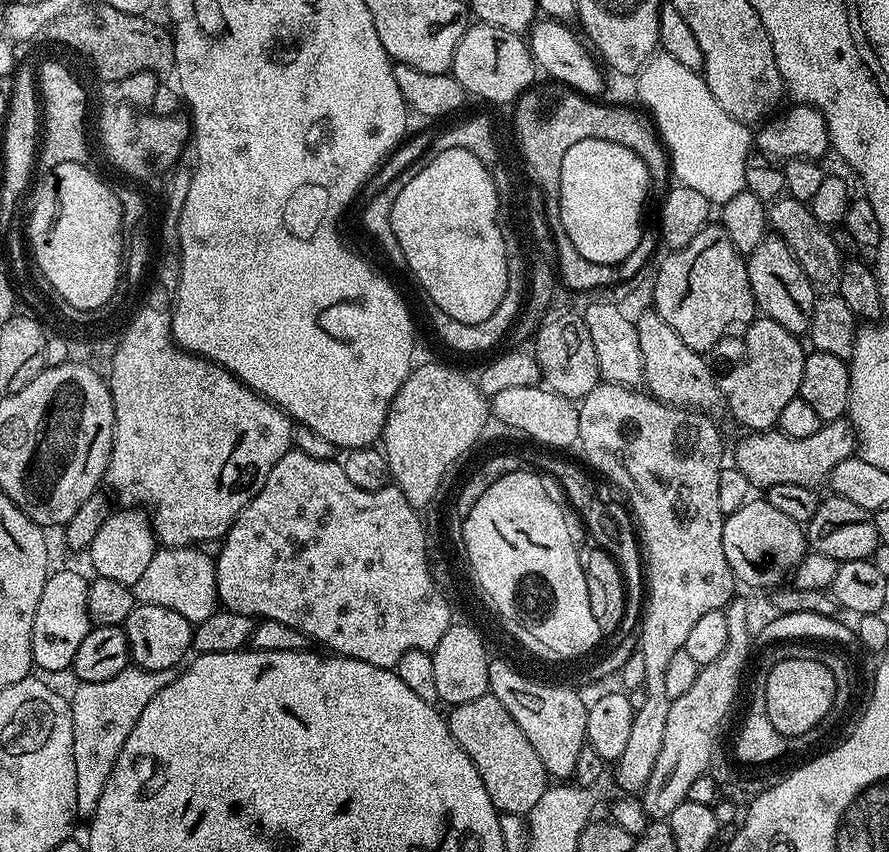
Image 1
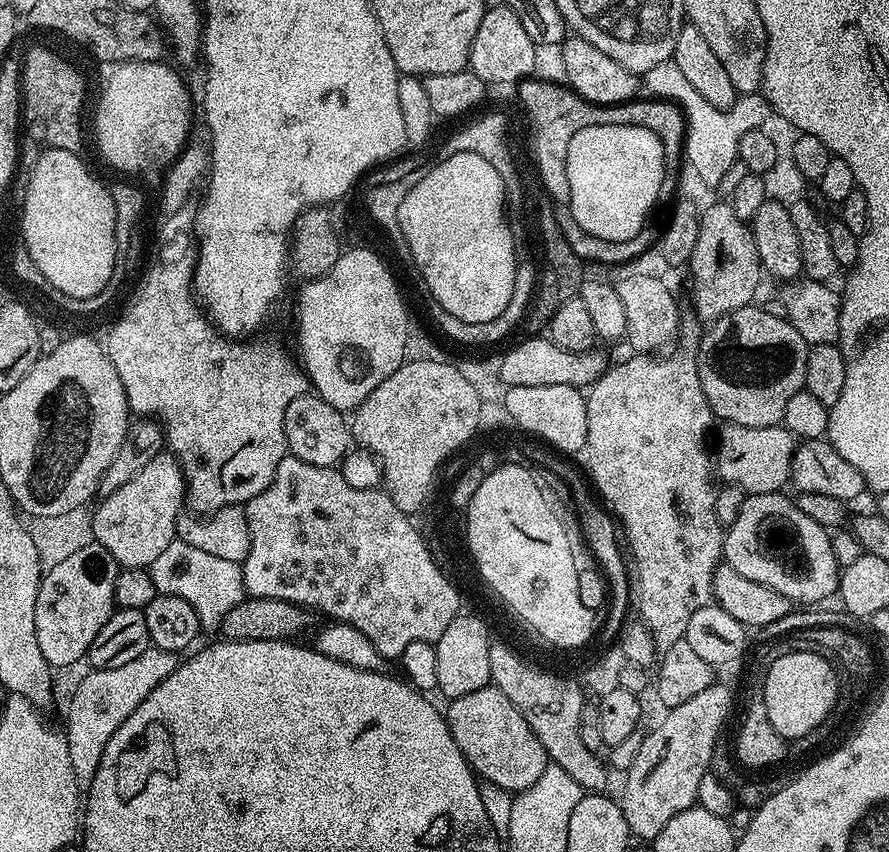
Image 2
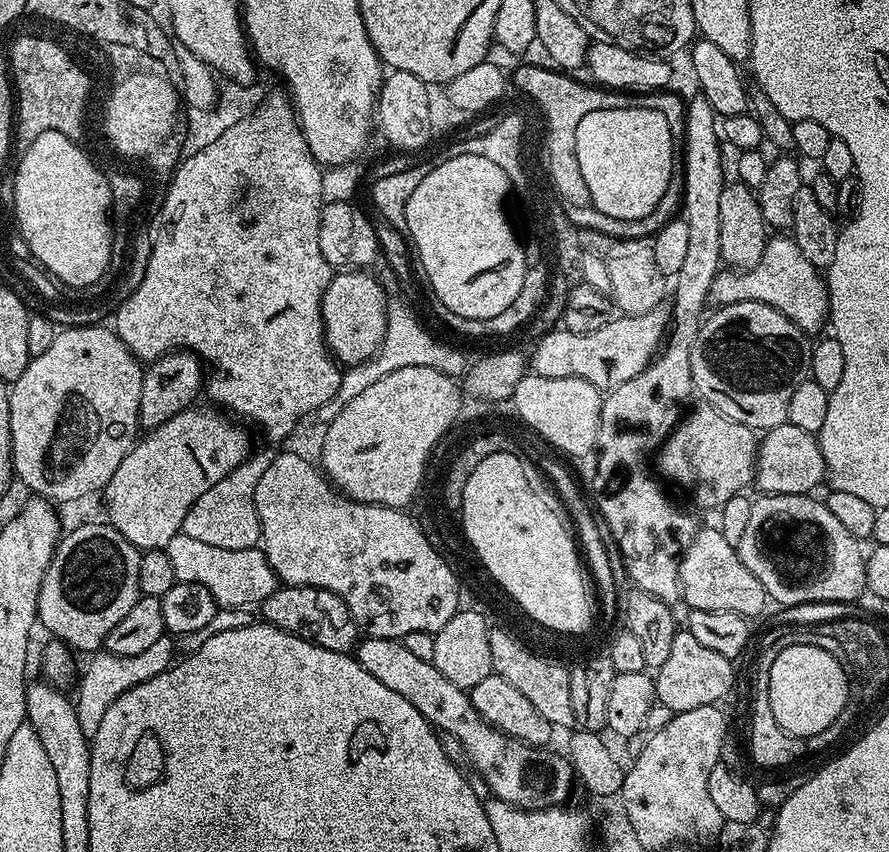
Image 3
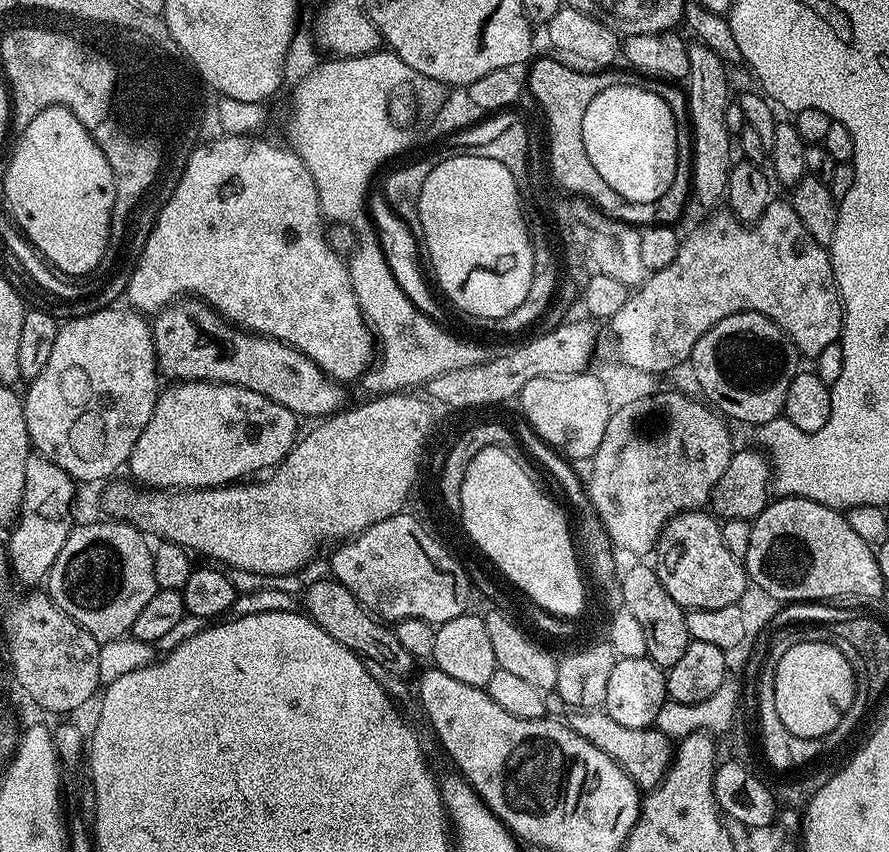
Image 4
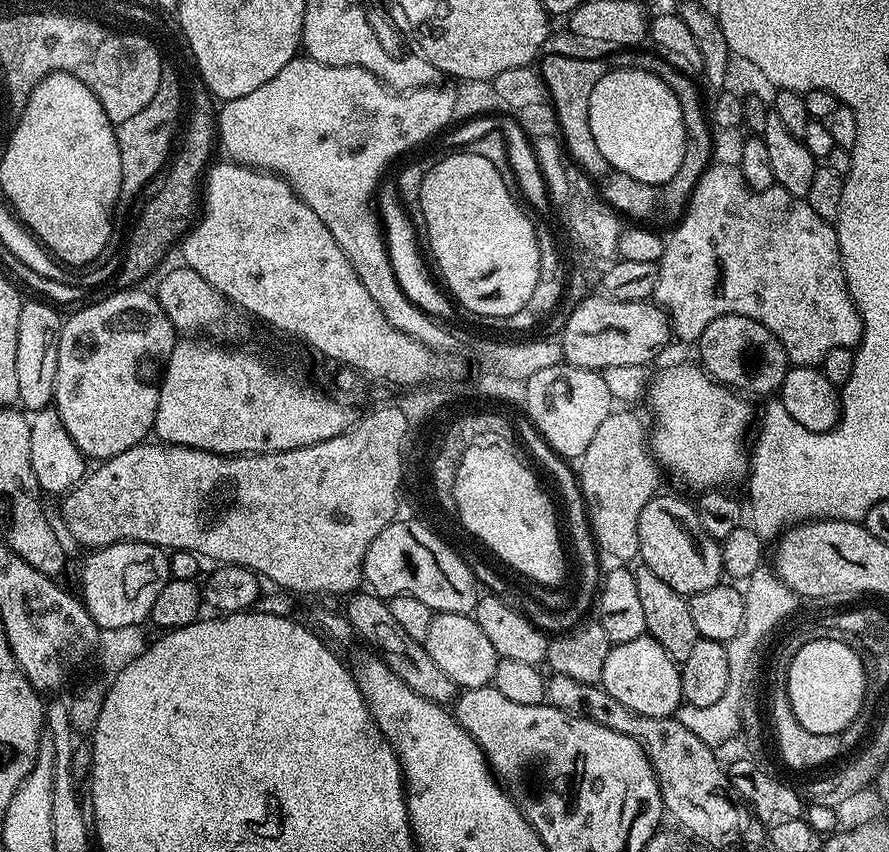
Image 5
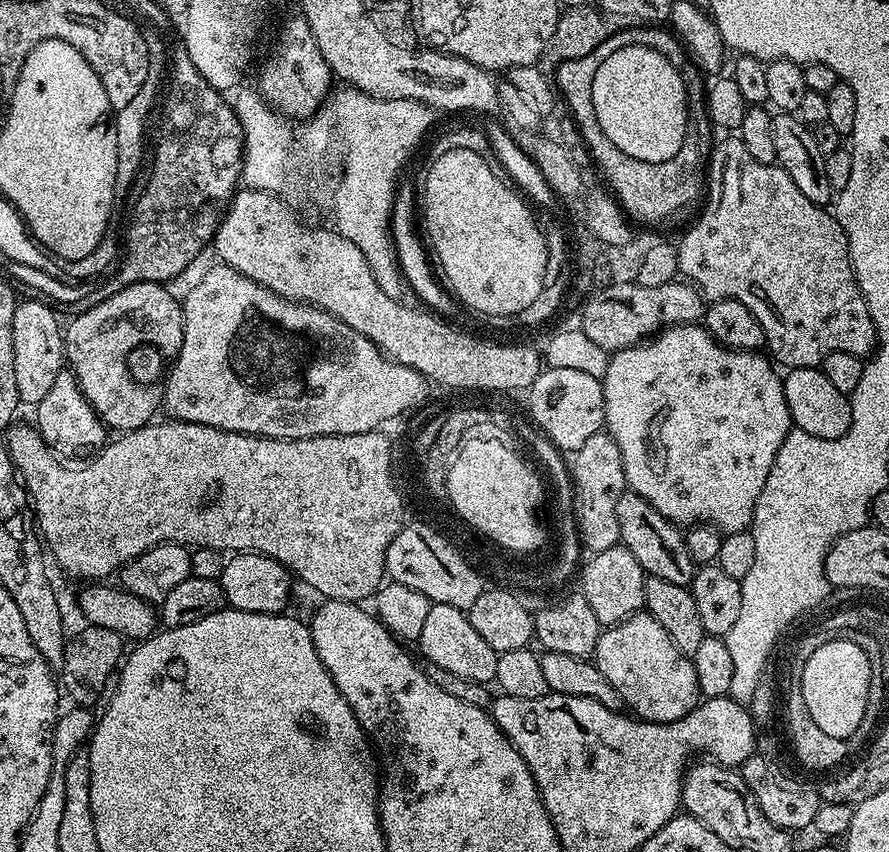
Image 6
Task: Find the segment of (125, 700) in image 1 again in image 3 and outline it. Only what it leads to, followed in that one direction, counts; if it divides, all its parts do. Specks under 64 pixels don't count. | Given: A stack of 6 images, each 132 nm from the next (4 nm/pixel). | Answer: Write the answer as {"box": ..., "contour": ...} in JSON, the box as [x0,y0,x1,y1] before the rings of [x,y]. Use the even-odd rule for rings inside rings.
{"box":[74,634,178,738],"contour":[[[165,634],[162,638],[158,638],[158,642],[152,643],[145,652],[139,654],[119,656],[103,650],[95,653],[89,659],[92,661],[85,668],[83,665],[78,676],[80,689],[77,690],[76,696],[74,695],[78,726],[82,728],[82,734],[89,738],[95,735],[98,726],[102,726],[102,718],[106,715],[106,710],[110,710],[110,706],[114,706],[116,699],[122,694],[126,694],[126,690],[130,690],[172,667],[178,656],[175,643],[177,644],[177,641],[171,635]]]}

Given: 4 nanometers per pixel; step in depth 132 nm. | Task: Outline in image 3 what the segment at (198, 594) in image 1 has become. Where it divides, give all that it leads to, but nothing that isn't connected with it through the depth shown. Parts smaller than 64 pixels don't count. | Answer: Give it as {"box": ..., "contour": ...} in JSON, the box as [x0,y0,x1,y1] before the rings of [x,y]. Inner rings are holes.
{"box":[166,531,278,609],"contour":[[[180,531],[170,538],[166,549],[170,558],[170,566],[179,582],[196,582],[198,586],[206,586],[214,596],[217,609],[248,608],[258,606],[270,594],[274,594],[278,581],[266,554],[259,547],[230,550],[193,539]]]}

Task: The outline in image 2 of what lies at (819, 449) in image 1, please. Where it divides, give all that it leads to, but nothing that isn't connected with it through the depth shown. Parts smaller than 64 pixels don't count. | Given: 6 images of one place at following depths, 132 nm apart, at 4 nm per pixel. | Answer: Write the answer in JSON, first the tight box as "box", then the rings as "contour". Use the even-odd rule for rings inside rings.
{"box":[714,423,797,496],"contour":[[[721,423],[720,445],[714,448],[714,468],[724,484],[733,484],[745,494],[757,496],[783,489],[792,479],[792,456],[797,439],[783,426],[738,426]]]}

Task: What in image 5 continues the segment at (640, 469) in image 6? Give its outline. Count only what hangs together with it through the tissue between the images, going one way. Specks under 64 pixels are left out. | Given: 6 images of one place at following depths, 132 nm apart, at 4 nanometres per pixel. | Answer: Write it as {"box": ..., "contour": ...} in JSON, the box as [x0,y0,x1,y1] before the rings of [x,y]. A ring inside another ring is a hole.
{"box":[646,364,754,490],"contour":[[[672,364],[651,377],[646,388],[646,401],[652,411],[647,445],[657,465],[667,475],[669,472],[682,487],[720,490],[728,486],[731,480],[739,476],[741,479],[750,467],[750,452],[747,447],[744,449],[744,431],[753,427],[754,412],[752,416],[752,408],[748,405],[751,403],[743,395],[713,380],[703,367],[693,364]]]}

